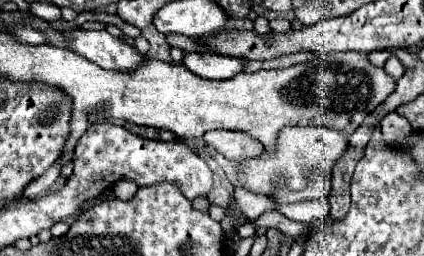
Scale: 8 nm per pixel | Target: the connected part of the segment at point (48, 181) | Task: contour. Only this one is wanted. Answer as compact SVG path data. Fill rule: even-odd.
M54 164L46 174L42 174L42 178L38 178L36 182L32 182L26 190L24 190L24 196L26 198L38 198L38 196L44 196L50 192L54 180L60 176L60 168L58 164Z

